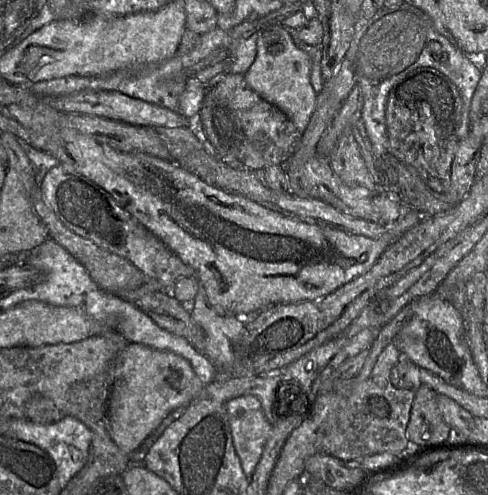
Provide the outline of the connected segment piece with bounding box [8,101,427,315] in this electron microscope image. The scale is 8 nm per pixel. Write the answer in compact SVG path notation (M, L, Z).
M43 101L31 109L23 109L17 105L10 105L8 109L24 127L47 137L54 137L56 150L51 155L56 157L58 163L72 166L75 171L103 188L184 263L191 266L205 290L206 298L219 313L256 314L281 303L320 300L366 274L396 239L427 216L415 209L405 208L400 217L386 226L387 231L377 239L310 225L267 209L244 196L213 186L170 159L139 151L121 151L92 135L69 128L57 128L57 113Z

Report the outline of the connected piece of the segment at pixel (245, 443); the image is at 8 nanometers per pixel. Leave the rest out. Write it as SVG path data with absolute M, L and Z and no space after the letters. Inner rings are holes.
M242 395L226 403L233 443L245 474L254 474L271 435L273 425L266 418L260 400Z

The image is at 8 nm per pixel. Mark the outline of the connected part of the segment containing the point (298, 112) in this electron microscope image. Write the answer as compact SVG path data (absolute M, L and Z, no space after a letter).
M270 24L258 31L257 57L245 79L264 100L283 111L302 134L314 112L317 94L311 84L310 54L298 47L286 26Z

